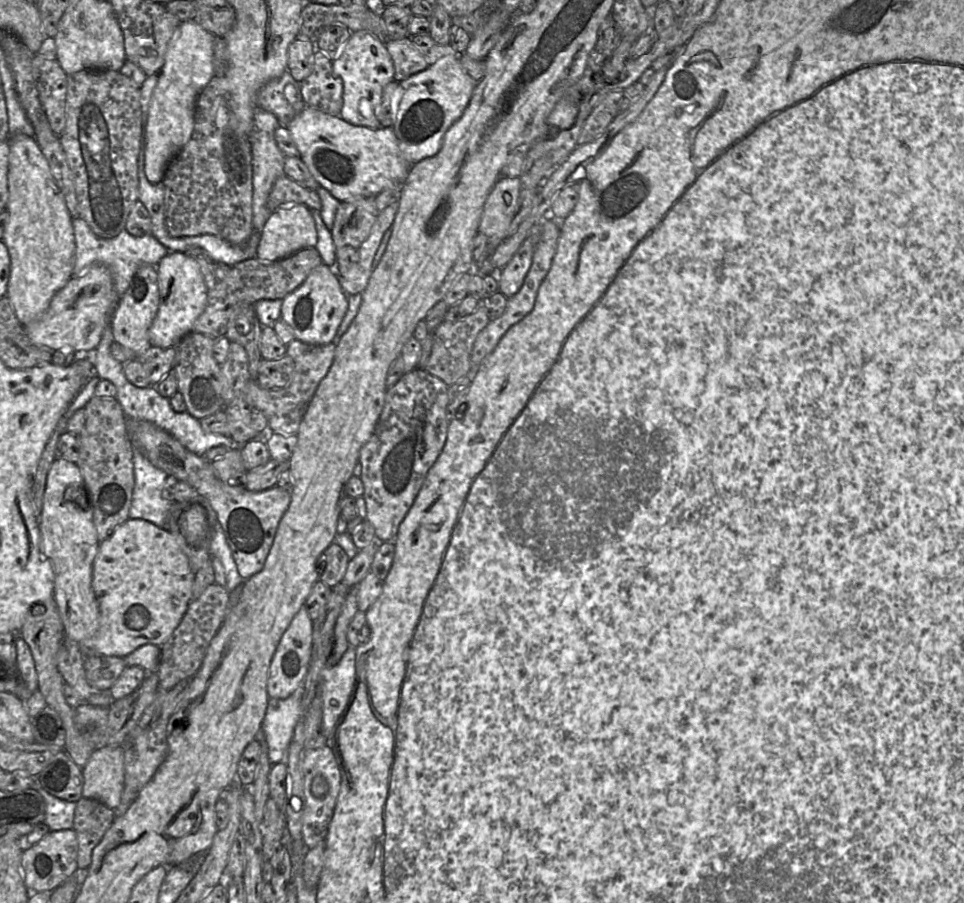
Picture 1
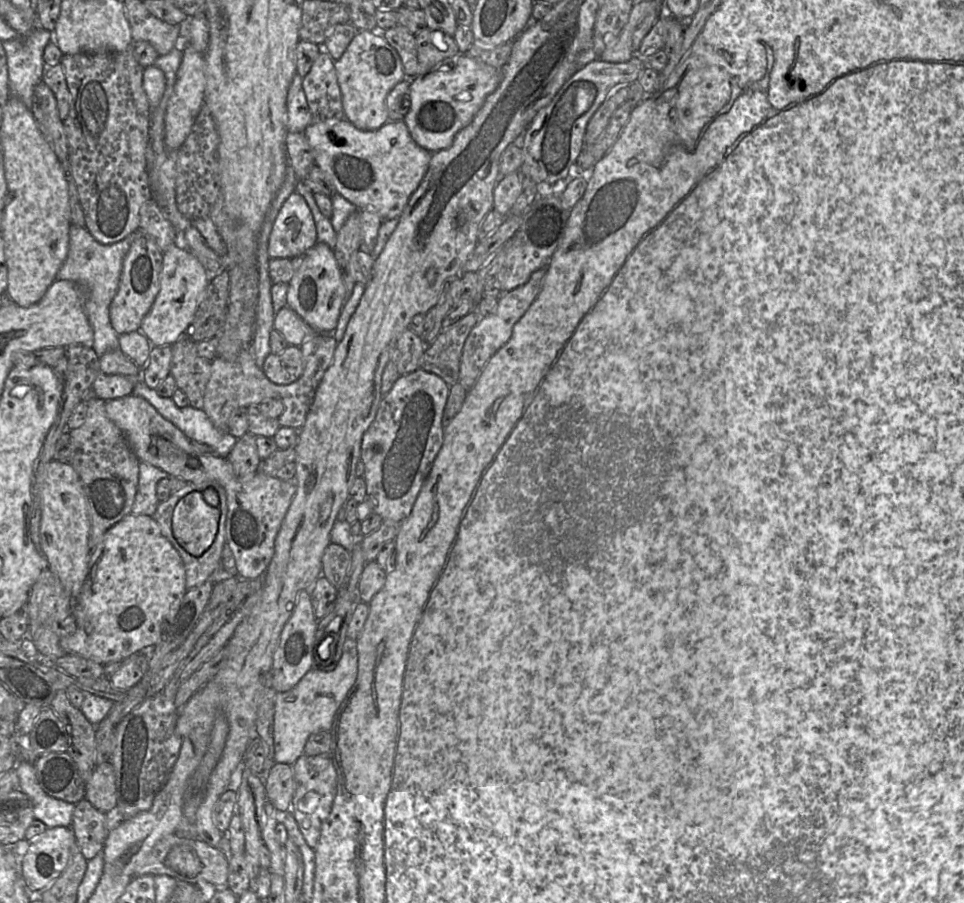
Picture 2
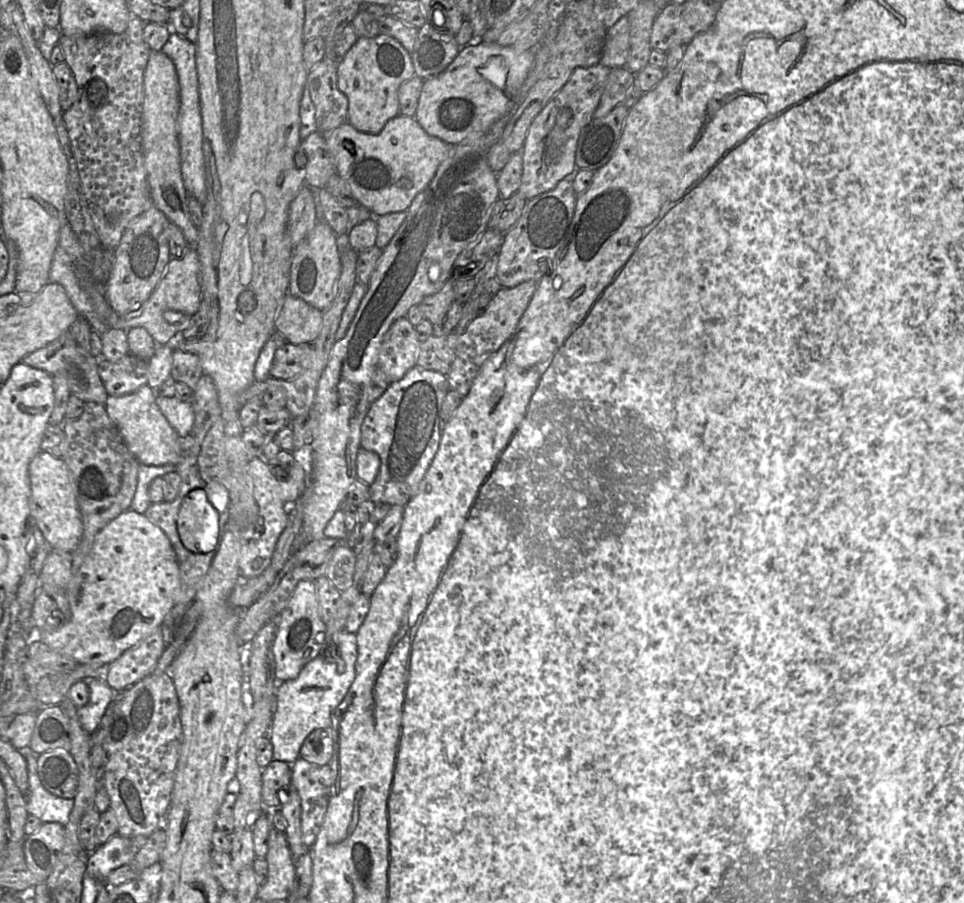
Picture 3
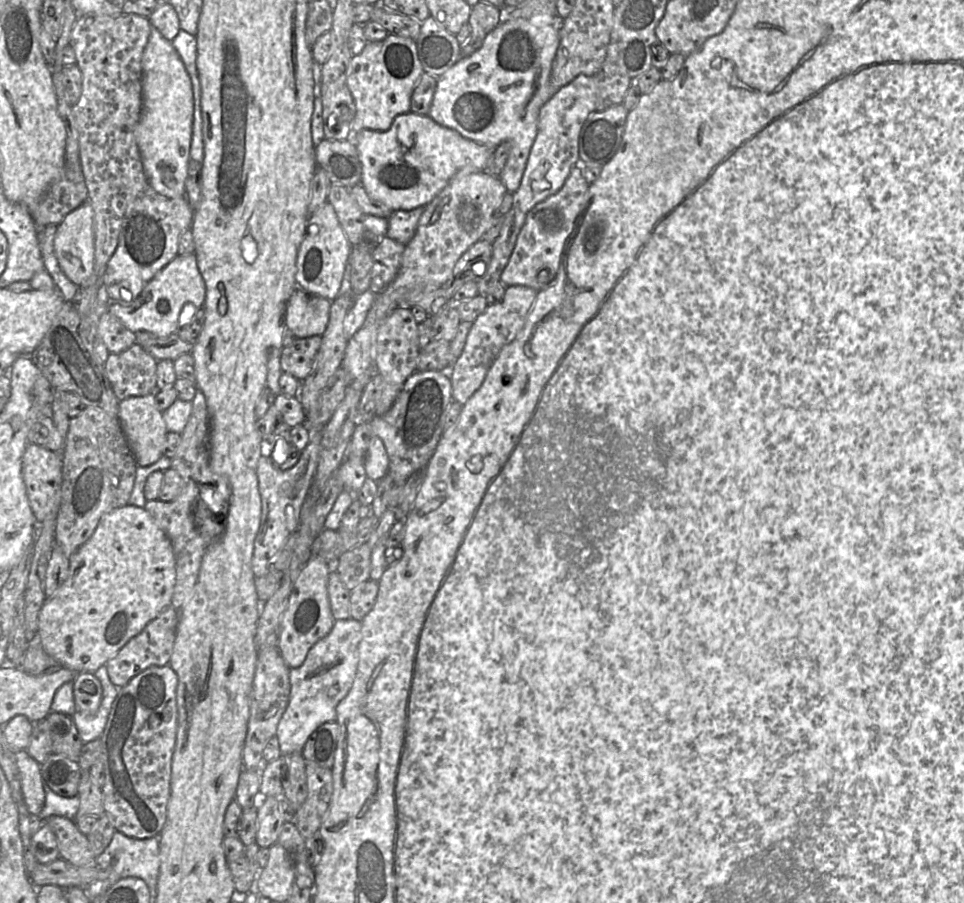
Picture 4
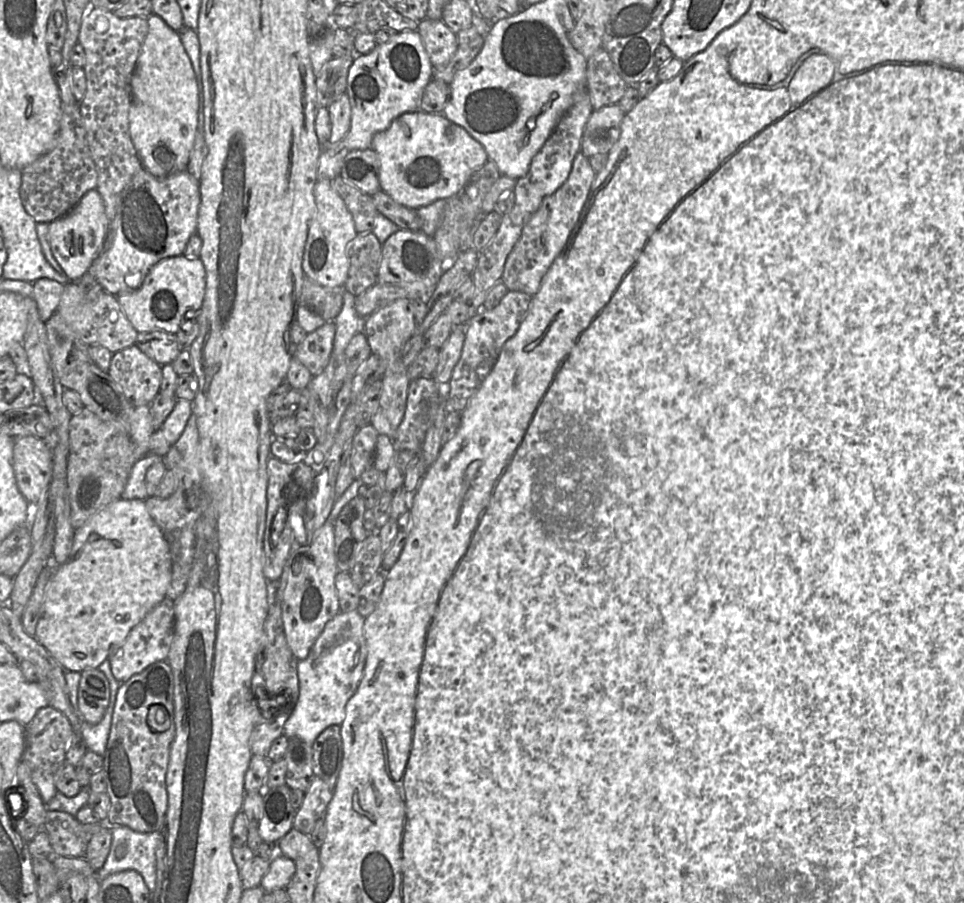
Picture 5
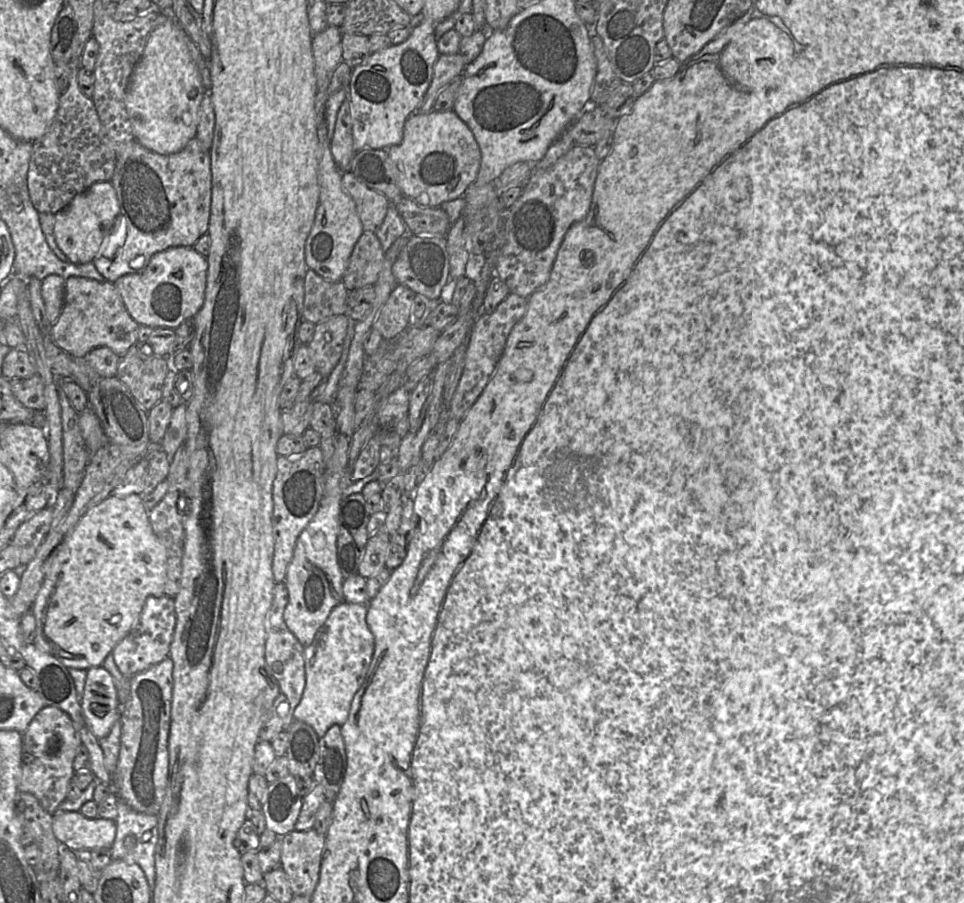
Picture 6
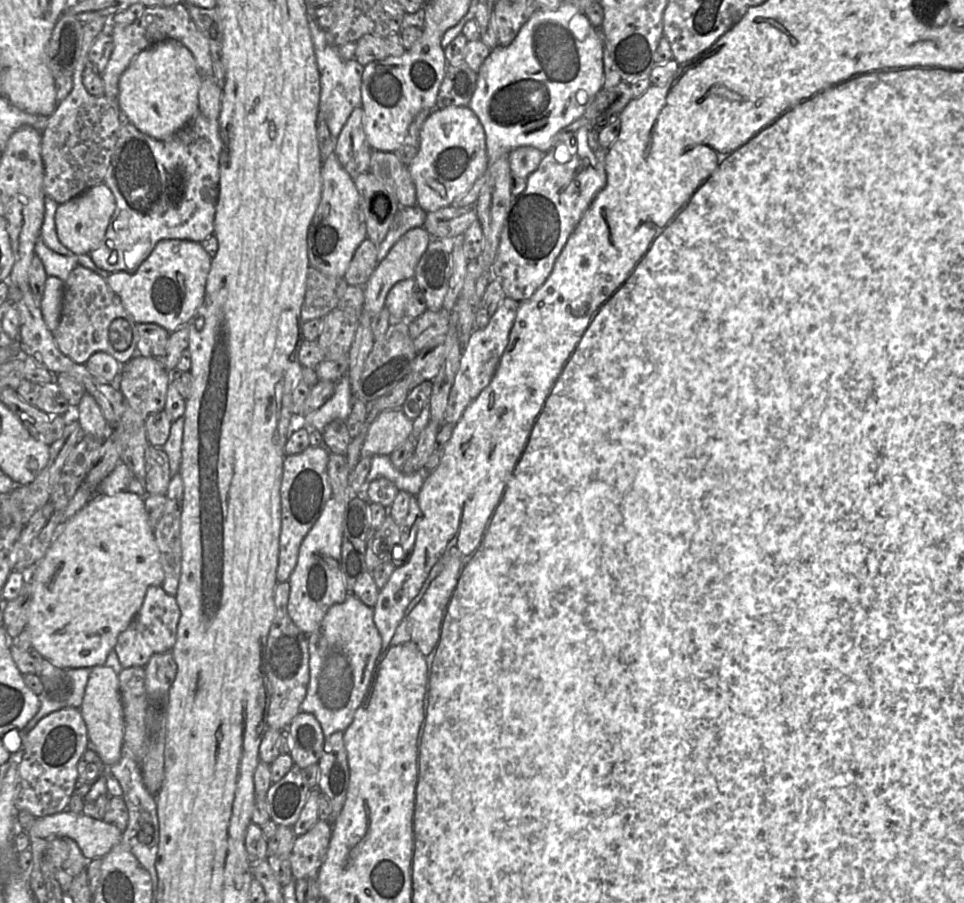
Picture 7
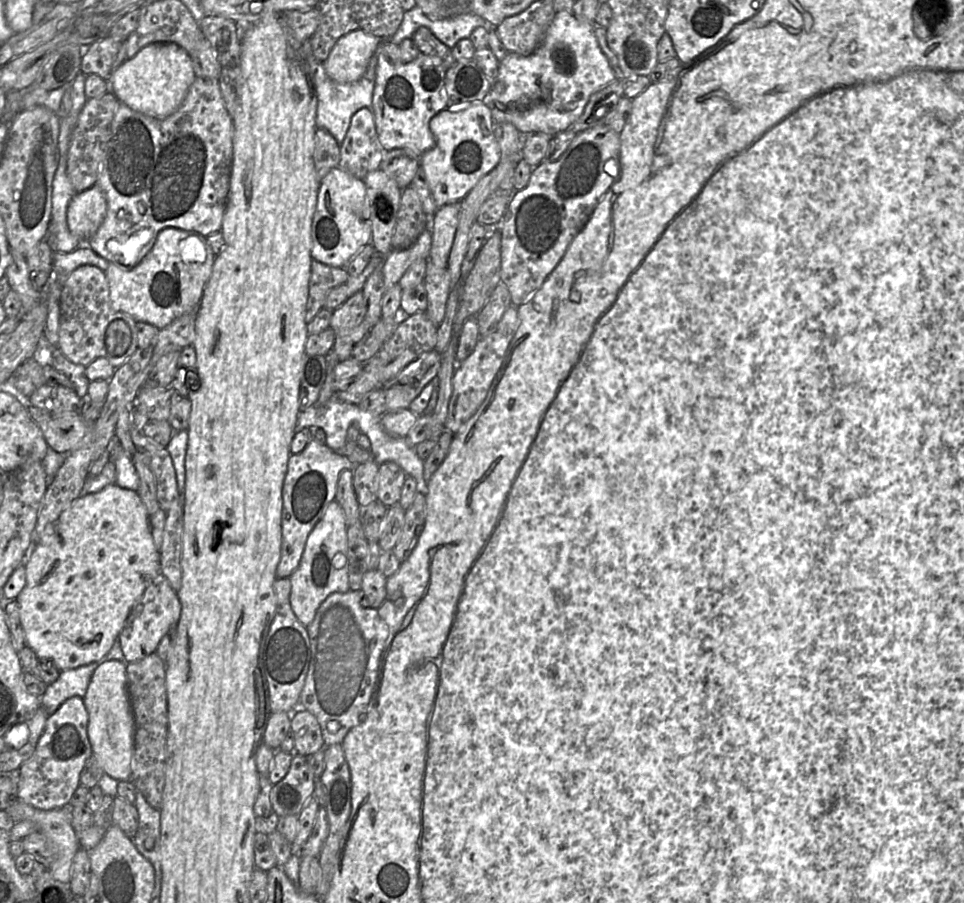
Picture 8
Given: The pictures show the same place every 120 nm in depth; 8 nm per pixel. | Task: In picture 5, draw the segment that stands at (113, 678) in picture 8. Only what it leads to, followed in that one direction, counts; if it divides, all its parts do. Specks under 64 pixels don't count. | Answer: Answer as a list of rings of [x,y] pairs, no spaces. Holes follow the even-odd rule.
[[[89,668],[81,673],[78,687],[78,713],[90,723],[99,723],[109,705],[110,685],[107,677],[98,668]]]

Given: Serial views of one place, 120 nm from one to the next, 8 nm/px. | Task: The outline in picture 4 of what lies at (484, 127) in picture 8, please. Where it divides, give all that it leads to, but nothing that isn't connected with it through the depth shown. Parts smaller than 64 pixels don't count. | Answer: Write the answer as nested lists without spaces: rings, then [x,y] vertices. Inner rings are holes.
[[[414,112],[396,116],[387,131],[364,129],[354,135],[351,132],[350,139],[357,148],[362,166],[360,184],[372,199],[381,202],[392,212],[425,207],[459,171],[484,171],[495,149],[464,138],[457,131],[436,123],[428,115]]]

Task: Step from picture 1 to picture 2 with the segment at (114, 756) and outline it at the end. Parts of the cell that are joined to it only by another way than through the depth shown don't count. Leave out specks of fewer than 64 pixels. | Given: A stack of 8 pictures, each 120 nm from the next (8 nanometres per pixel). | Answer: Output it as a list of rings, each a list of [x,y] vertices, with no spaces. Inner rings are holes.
[[[109,761],[96,765],[91,778],[85,784],[85,798],[105,814],[116,806],[116,777]]]

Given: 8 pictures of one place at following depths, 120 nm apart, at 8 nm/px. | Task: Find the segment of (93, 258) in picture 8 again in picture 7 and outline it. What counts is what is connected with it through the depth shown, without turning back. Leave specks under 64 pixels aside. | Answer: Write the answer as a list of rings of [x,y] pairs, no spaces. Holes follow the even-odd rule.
[[[41,237],[36,241],[34,252],[42,261],[48,277],[58,277],[64,282],[74,268],[82,266],[101,276],[107,283],[109,272],[97,267],[89,254],[72,254],[70,256],[58,254],[49,249]]]

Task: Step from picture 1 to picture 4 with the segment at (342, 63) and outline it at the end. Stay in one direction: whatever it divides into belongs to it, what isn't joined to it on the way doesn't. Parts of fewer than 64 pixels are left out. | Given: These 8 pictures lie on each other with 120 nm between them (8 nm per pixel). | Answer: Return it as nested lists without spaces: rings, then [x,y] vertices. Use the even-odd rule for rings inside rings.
[[[389,34],[382,41],[368,42],[360,54],[352,57],[346,78],[346,85],[351,92],[356,108],[355,117],[352,121],[352,134],[354,135],[364,129],[387,131],[396,116],[411,112],[411,96],[423,73],[416,40]]]

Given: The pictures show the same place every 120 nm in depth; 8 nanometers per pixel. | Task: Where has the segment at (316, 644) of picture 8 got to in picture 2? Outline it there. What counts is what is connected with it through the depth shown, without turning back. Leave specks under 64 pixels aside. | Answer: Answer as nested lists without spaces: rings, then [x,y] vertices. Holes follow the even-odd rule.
[[[347,638],[342,656],[333,668],[313,667],[295,687],[276,693],[273,720],[275,762],[293,765],[305,754],[305,744],[311,734],[331,731],[335,715],[352,689],[357,674],[357,641]]]

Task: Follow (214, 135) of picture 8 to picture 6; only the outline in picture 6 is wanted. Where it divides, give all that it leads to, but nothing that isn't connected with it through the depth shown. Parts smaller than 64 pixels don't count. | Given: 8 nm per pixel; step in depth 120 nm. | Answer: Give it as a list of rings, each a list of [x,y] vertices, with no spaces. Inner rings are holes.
[[[135,139],[130,141],[125,148],[118,154],[115,161],[115,170],[114,175],[110,180],[119,203],[119,214],[115,218],[112,226],[107,232],[103,243],[96,254],[92,263],[94,264],[97,271],[108,281],[114,283],[119,277],[138,273],[143,270],[148,264],[150,258],[157,252],[163,251],[169,247],[175,246],[184,246],[184,247],[193,247],[196,241],[202,236],[207,234],[208,224],[210,218],[210,205],[211,205],[211,158],[209,150],[205,149],[198,139],[191,139],[187,145],[180,150],[179,152],[162,155],[150,151],[143,147]]]

